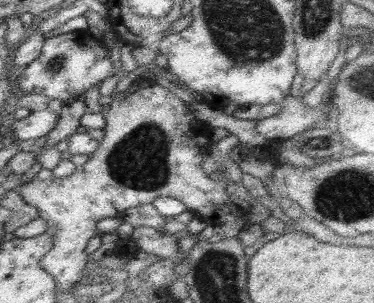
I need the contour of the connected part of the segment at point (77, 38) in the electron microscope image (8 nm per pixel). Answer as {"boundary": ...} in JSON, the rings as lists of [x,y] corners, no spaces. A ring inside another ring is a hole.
{"boundary":[[[76,30],[46,38],[40,54],[25,66],[18,77],[18,86],[21,88],[18,94],[44,94],[51,100],[58,98],[64,103],[96,85],[100,86],[103,80],[117,75],[117,72],[104,43],[87,30]]]}

